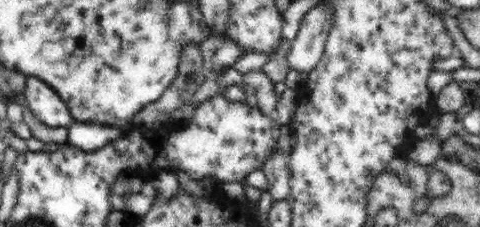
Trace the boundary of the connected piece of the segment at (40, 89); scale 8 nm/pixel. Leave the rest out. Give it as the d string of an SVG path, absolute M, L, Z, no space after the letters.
M27 76L23 94L25 105L36 119L49 127L68 127L75 119L70 109L49 84L35 76Z

